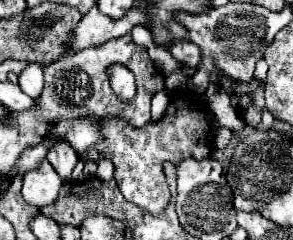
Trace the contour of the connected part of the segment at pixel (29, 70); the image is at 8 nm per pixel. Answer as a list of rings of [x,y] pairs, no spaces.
[[[37,63],[27,65],[19,73],[19,87],[29,97],[39,97],[43,91],[43,67]]]

